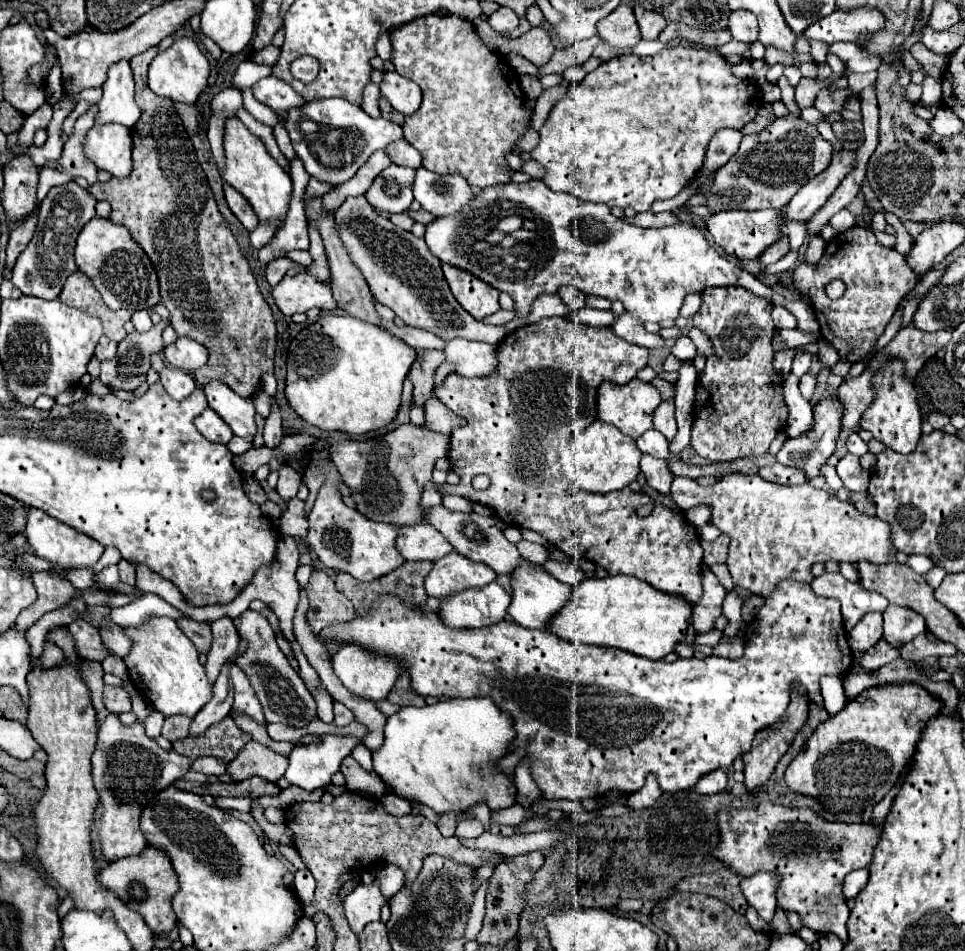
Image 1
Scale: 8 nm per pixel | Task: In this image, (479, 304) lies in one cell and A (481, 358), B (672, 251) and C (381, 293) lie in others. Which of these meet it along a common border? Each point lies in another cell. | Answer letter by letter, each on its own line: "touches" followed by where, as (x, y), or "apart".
A: apart
B: touches (472, 274)
C: touches (455, 297)

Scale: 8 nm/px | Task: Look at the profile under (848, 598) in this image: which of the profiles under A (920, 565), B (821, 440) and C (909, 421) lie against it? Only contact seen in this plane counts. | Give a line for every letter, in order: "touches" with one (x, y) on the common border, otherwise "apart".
A: apart
B: apart
C: apart

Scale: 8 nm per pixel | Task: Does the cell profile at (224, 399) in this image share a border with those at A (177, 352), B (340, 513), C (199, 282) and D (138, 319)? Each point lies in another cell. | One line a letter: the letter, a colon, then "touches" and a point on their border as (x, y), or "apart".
A: apart
B: apart
C: touches (229, 387)
D: apart

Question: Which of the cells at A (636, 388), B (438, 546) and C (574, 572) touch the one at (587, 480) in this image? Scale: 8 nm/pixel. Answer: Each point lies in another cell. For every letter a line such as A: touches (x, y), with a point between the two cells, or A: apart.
A: touches (617, 427)
B: apart
C: apart

